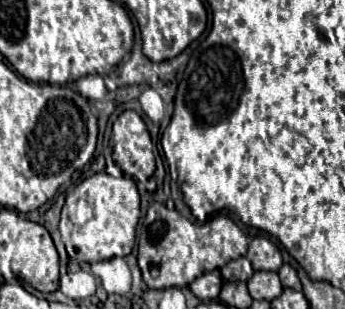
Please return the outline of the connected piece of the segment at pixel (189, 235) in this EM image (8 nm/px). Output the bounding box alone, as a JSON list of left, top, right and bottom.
[138,204,248,288]

